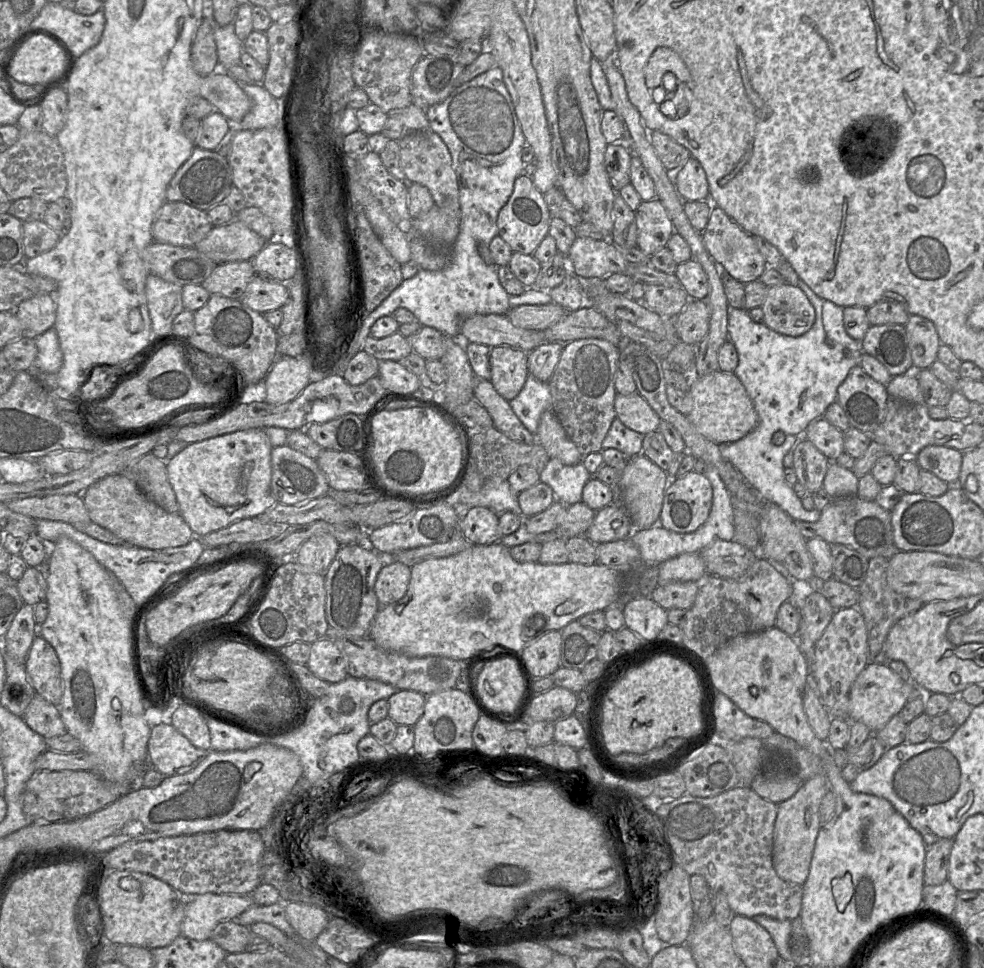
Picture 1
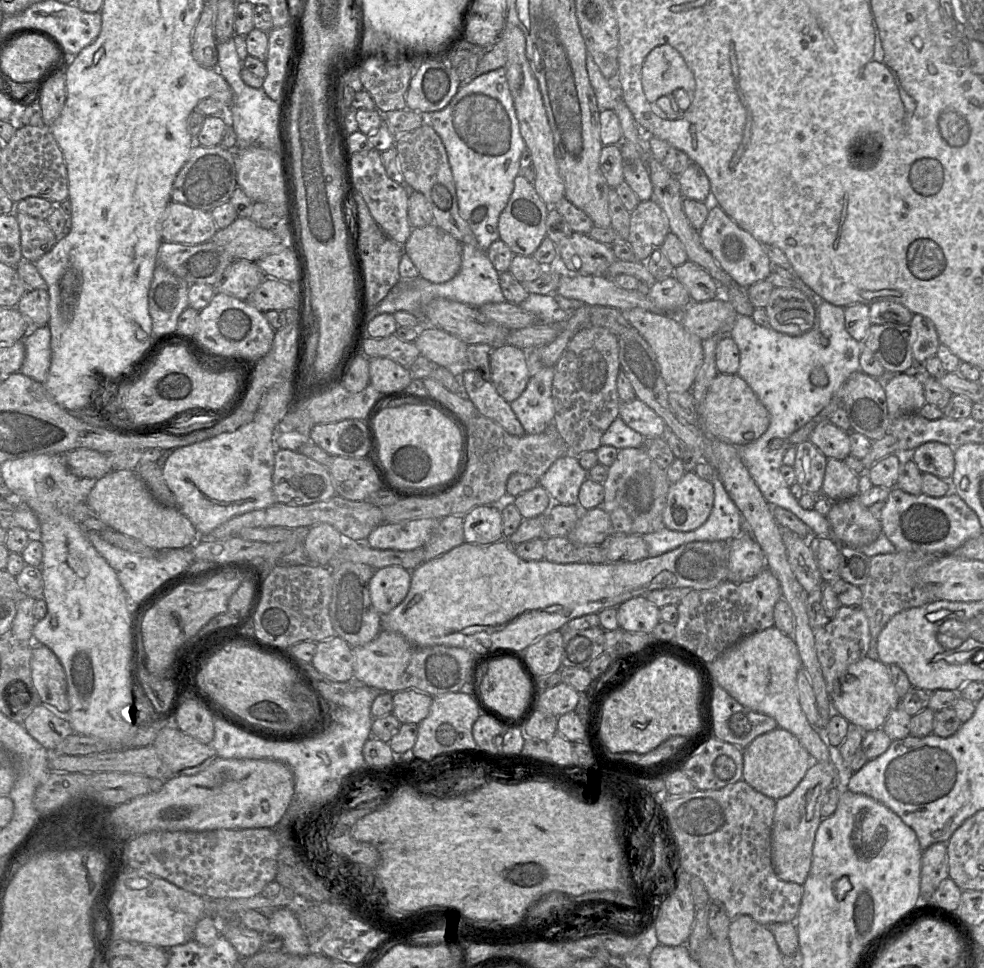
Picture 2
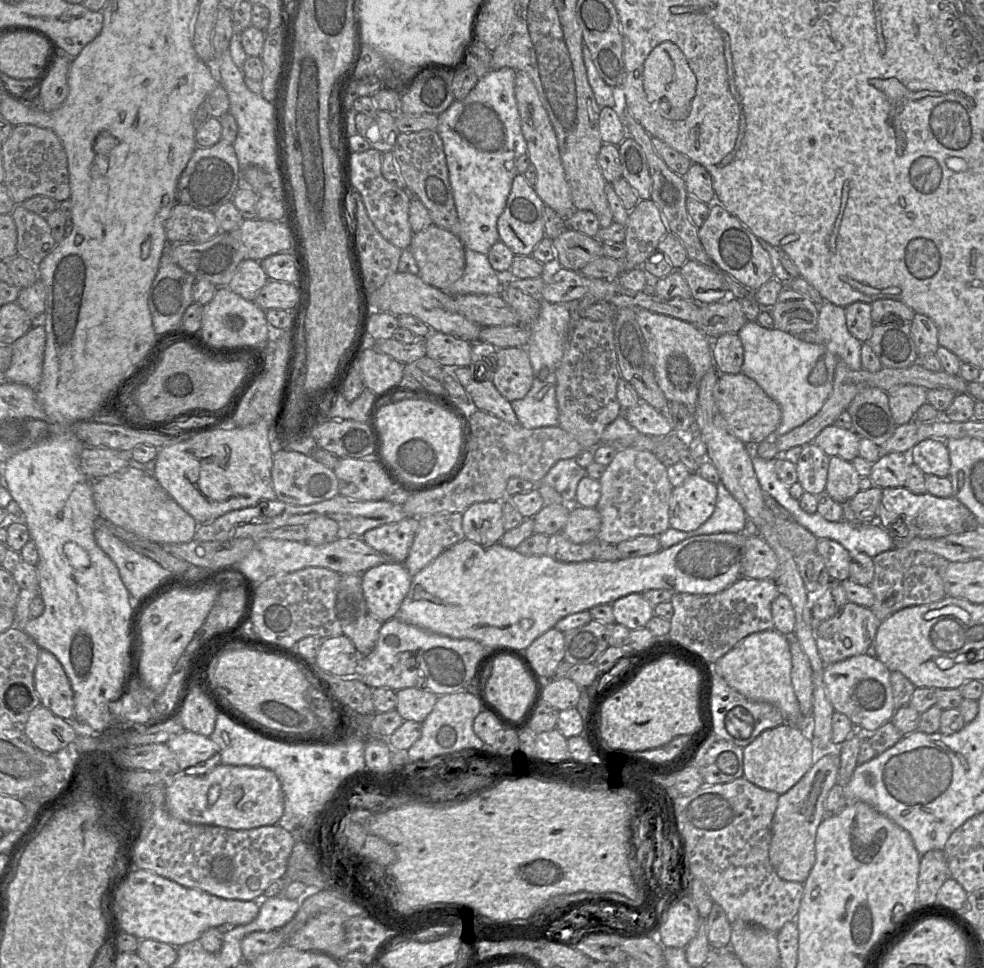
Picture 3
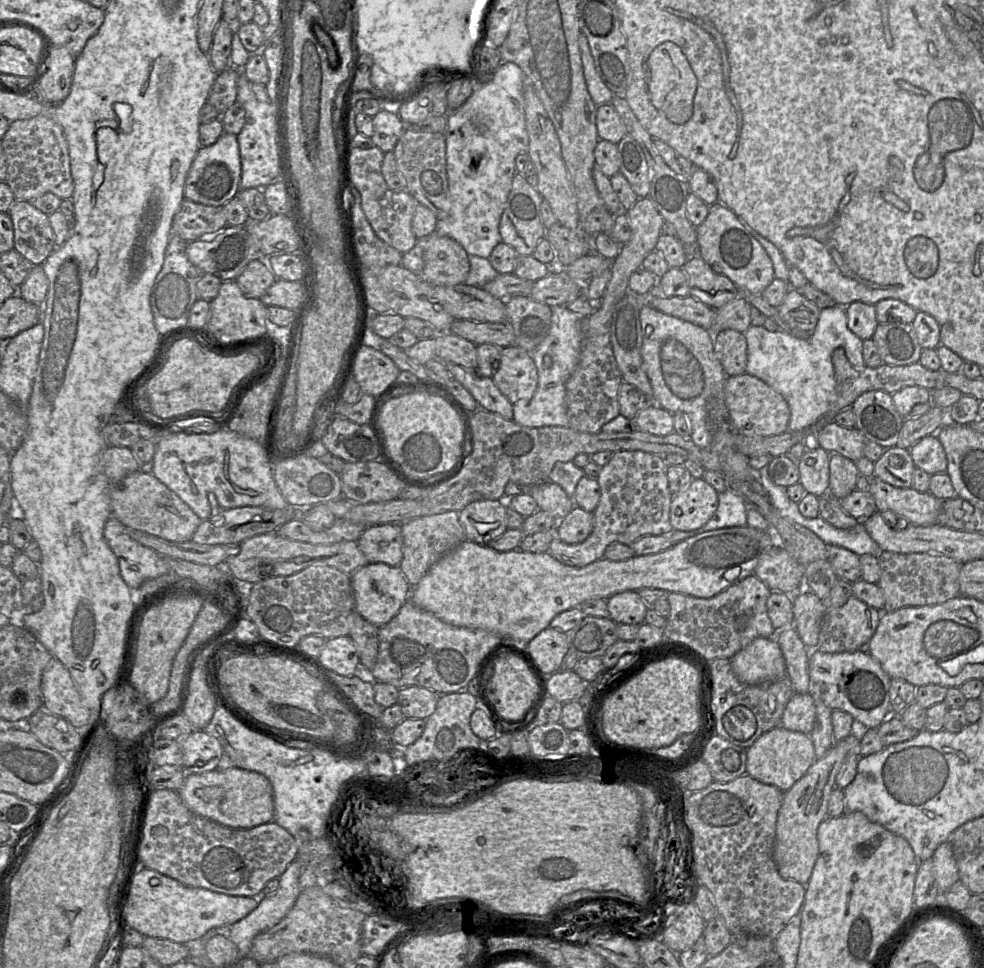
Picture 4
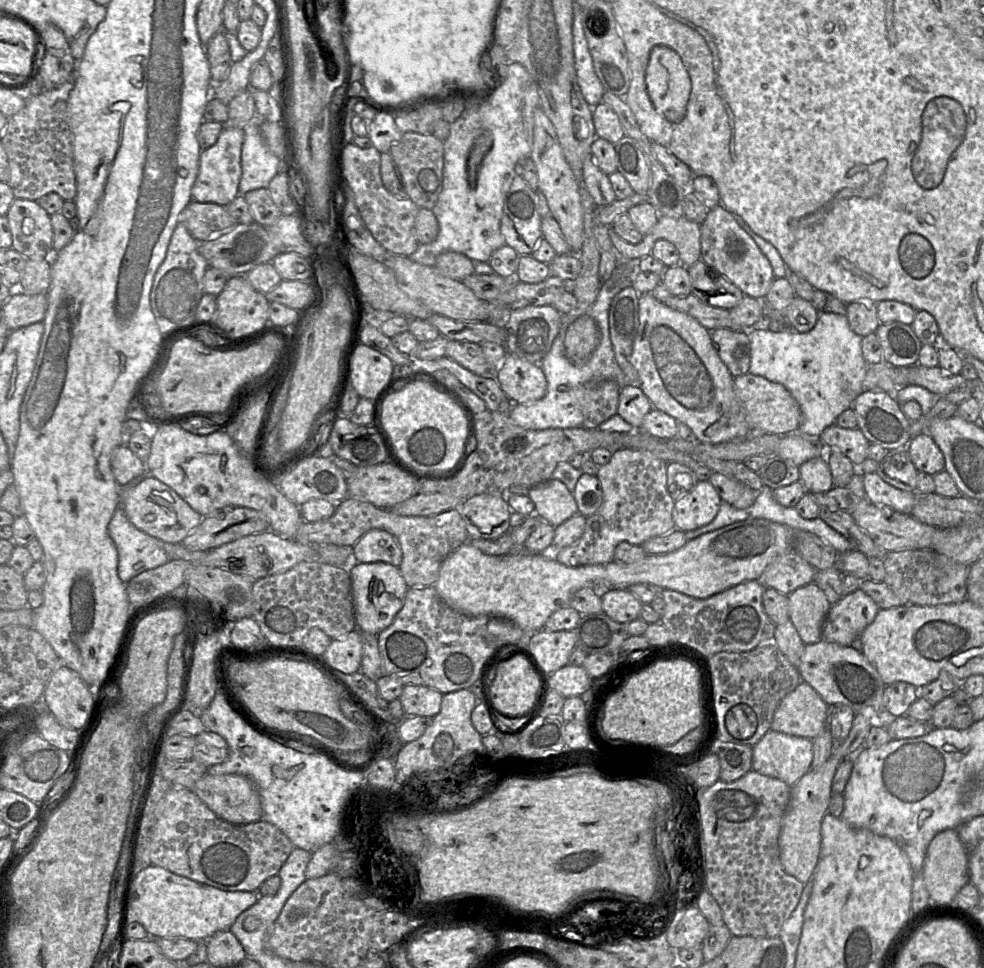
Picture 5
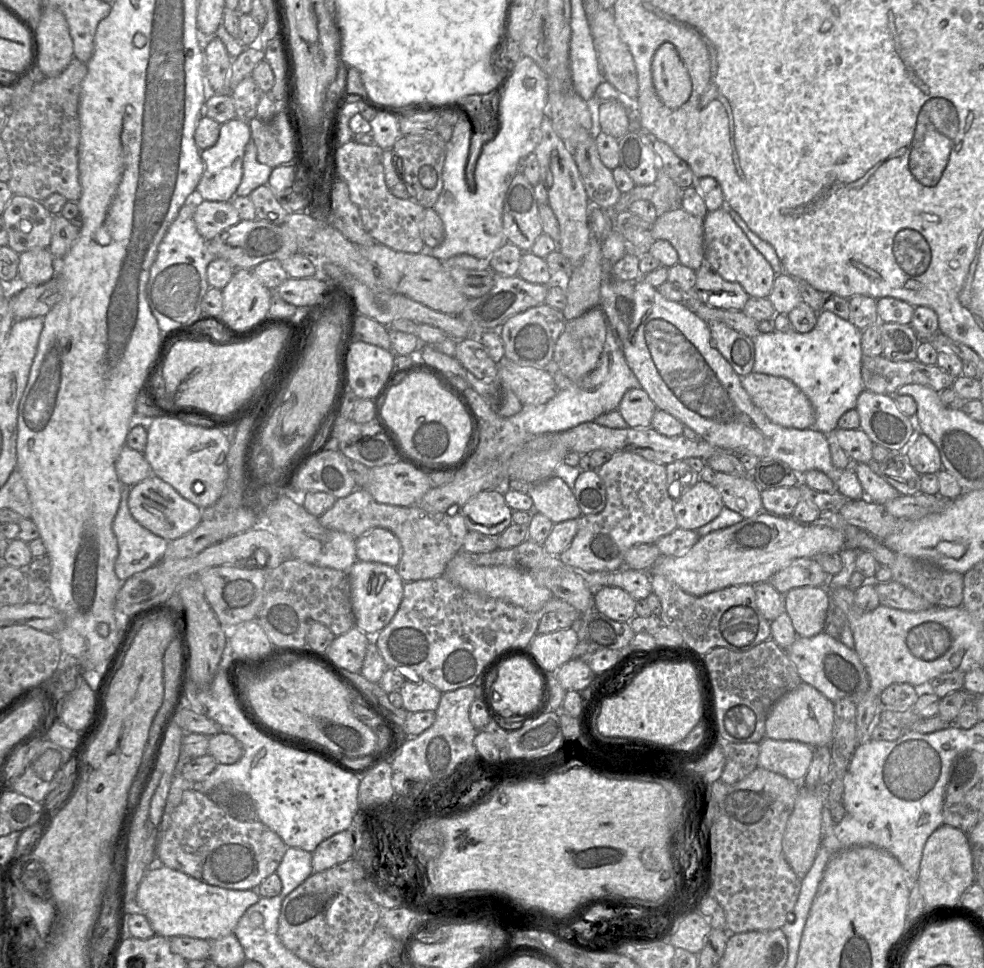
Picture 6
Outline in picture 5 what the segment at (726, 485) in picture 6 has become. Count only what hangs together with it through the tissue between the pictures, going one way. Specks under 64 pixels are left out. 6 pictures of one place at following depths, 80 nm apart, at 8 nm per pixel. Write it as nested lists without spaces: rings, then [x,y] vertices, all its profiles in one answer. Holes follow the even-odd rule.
[[[713,472],[708,481],[723,502],[727,502],[737,509],[747,510],[756,500],[757,492],[734,478]]]

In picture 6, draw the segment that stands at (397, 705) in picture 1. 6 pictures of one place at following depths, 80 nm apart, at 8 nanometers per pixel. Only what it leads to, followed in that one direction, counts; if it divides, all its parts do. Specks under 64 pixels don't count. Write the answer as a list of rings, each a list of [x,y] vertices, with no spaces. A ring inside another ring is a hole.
[[[406,680],[399,690],[403,708],[408,712],[436,711],[442,692],[428,682]]]

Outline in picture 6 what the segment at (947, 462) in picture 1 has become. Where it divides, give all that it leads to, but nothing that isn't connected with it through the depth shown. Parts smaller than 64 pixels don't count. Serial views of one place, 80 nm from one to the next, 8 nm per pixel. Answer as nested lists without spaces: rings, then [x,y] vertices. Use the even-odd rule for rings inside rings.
[[[918,432],[904,450],[909,463],[919,474],[937,474],[943,469],[939,449],[925,434]]]

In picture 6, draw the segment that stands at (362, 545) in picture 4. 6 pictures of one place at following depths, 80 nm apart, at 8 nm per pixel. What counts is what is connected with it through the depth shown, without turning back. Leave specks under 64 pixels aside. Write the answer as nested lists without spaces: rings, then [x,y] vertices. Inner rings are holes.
[[[375,527],[356,539],[356,556],[357,560],[397,567],[401,558],[401,544],[390,530]]]

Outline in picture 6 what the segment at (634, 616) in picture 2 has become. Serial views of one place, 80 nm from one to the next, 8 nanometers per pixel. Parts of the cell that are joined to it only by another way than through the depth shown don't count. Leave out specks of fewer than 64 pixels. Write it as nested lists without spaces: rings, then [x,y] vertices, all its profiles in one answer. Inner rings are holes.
[[[603,586],[594,590],[594,608],[618,622],[630,622],[635,616],[636,600],[625,590]]]

